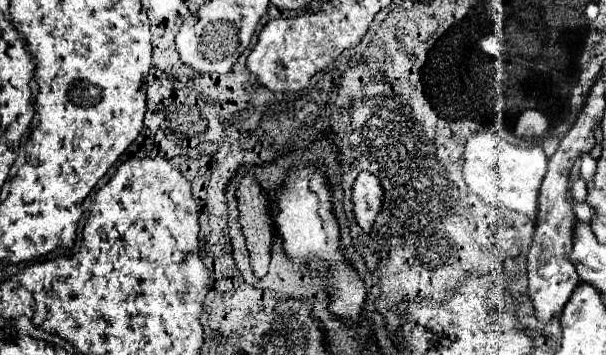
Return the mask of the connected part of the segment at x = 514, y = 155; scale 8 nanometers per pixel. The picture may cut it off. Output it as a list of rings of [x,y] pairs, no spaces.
[[[478,133],[474,137],[470,137],[470,141],[466,143],[466,151],[464,151],[464,181],[470,185],[472,191],[476,191],[480,197],[484,197],[488,203],[492,203],[494,207],[508,207],[514,211],[524,213],[532,223],[536,223],[538,219],[538,185],[536,181],[542,181],[548,169],[548,159],[542,151],[540,145],[530,145],[530,147],[516,147],[504,139],[498,139],[496,133]]]

